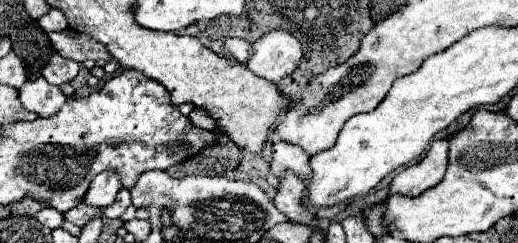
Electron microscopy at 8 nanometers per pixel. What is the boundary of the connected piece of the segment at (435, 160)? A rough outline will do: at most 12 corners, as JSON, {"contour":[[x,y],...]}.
{"contour":[[433,140],[423,160],[393,178],[389,196],[415,198],[447,170],[447,140]]}

